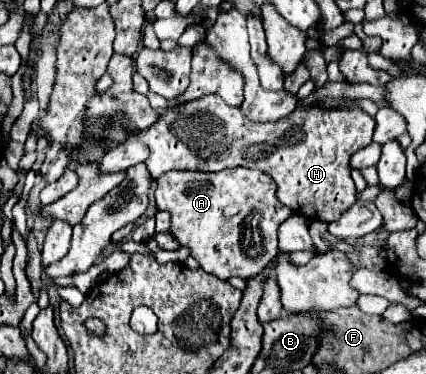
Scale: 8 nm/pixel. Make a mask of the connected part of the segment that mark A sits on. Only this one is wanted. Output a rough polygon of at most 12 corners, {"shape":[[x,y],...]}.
{"shape":[[260,170],[168,172],[156,206],[202,270],[248,278],[292,214]]}

